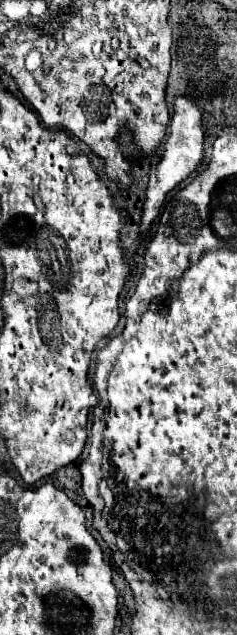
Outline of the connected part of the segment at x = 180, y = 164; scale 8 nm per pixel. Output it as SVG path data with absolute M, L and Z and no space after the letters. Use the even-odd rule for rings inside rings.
M177 94L175 102L173 102L169 140L163 144L163 156L159 156L159 162L153 164L149 170L149 188L147 188L147 200L145 200L143 218L141 218L141 232L143 234L147 234L151 222L157 218L161 204L165 202L165 196L173 188L177 188L183 180L199 174L197 170L203 166L203 160L205 160L203 142L205 142L205 134L201 128L201 110L187 94Z

